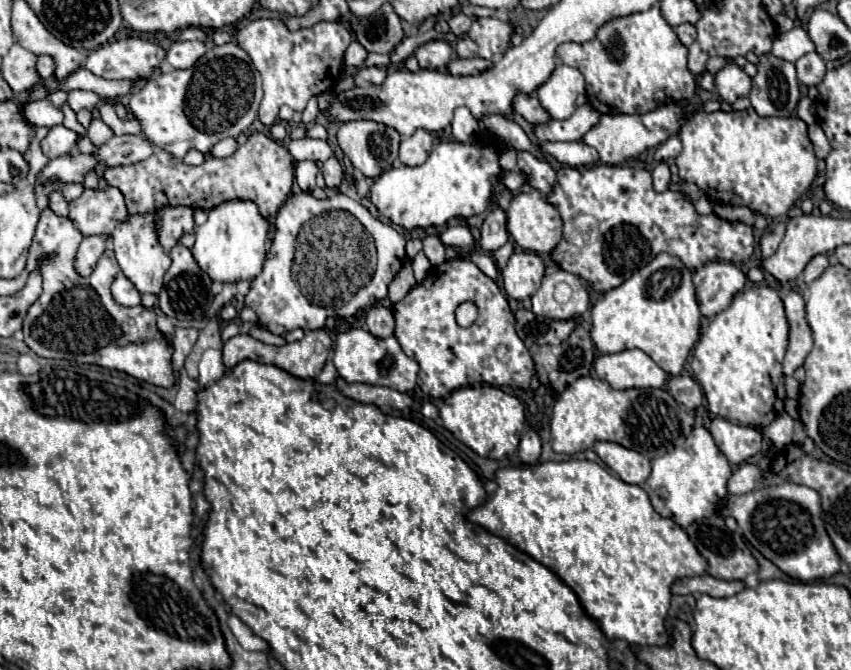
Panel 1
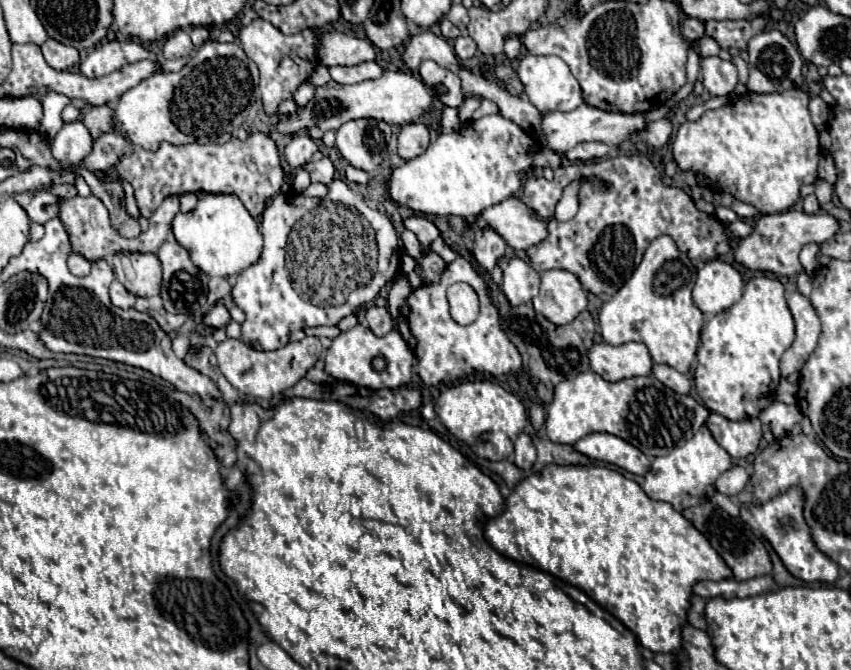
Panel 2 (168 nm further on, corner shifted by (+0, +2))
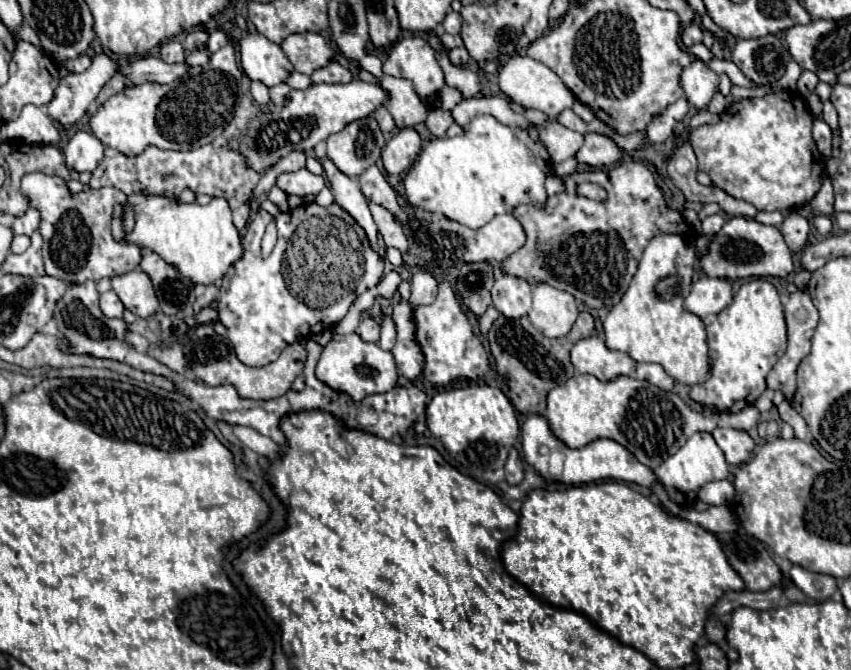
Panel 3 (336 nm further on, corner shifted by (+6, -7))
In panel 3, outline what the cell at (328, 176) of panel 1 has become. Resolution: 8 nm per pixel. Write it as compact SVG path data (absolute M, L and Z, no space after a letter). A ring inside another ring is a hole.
M307 168L291 174L279 174L277 176L277 186L285 194L295 194L295 196L305 196L305 194L319 194L325 188L325 178L311 174Z

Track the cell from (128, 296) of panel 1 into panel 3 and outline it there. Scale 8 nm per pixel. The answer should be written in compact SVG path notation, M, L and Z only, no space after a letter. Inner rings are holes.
M113 290L105 292L99 296L99 302L101 302L101 310L107 318L123 318L123 306L121 306L121 300L117 298L117 294Z

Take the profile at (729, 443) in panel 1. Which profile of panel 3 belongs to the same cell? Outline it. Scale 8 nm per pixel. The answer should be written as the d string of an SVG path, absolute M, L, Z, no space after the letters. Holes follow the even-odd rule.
M715 428L711 434L723 450L729 464L743 464L751 458L755 442L747 432L735 428Z

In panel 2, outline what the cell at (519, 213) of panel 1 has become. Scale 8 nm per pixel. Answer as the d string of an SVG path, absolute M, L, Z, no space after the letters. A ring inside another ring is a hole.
M509 197L485 209L473 225L491 225L515 251L525 251L533 245L539 245L549 233L547 219L529 209L519 197Z

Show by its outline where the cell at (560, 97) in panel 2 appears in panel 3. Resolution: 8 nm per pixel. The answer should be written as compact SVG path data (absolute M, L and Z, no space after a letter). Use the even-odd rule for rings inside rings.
M511 56L499 70L497 70L497 78L499 78L499 88L503 94L507 94L513 102L525 106L525 108L537 108L541 112L545 112L547 116L555 118L559 112L567 110L573 106L573 94L571 90L563 84L563 80L545 64L531 60L531 58L523 58L523 56Z

